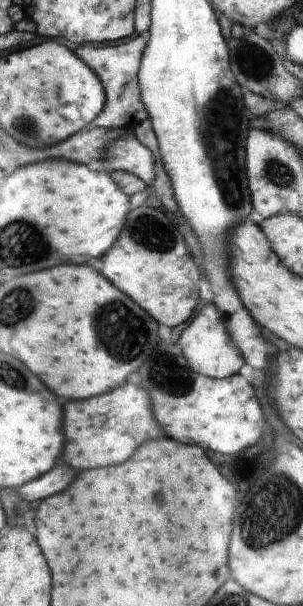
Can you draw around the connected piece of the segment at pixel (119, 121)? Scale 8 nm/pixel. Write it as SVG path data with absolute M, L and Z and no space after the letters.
M148 32L141 36L118 46L104 46L95 48L94 46L83 45L75 51L80 58L86 58L90 66L94 66L94 72L98 78L102 78L102 86L106 86L106 106L99 114L98 122L90 122L86 128L96 128L98 126L106 129L120 128L133 132L134 128L148 118L148 113L141 99L139 89L138 73L141 65L142 55L147 45Z

